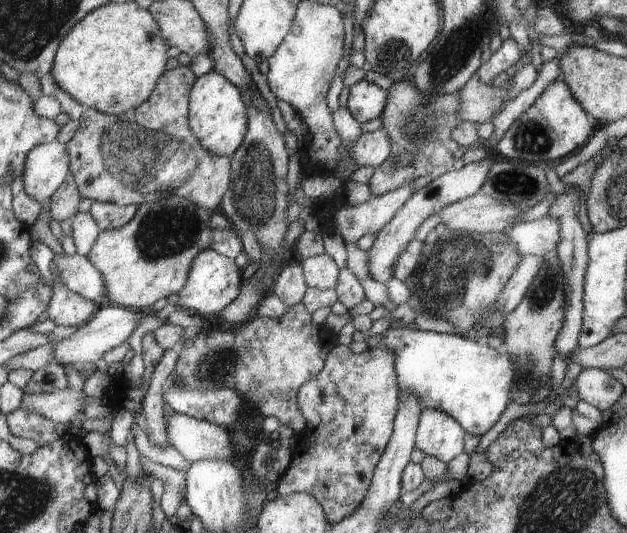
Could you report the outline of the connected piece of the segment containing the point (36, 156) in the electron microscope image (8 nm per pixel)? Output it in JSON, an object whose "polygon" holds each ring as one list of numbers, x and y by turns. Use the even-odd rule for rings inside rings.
{"polygon":[[56,139,34,147,25,160,25,191,34,200,48,201,69,173,70,161,67,144]]}

